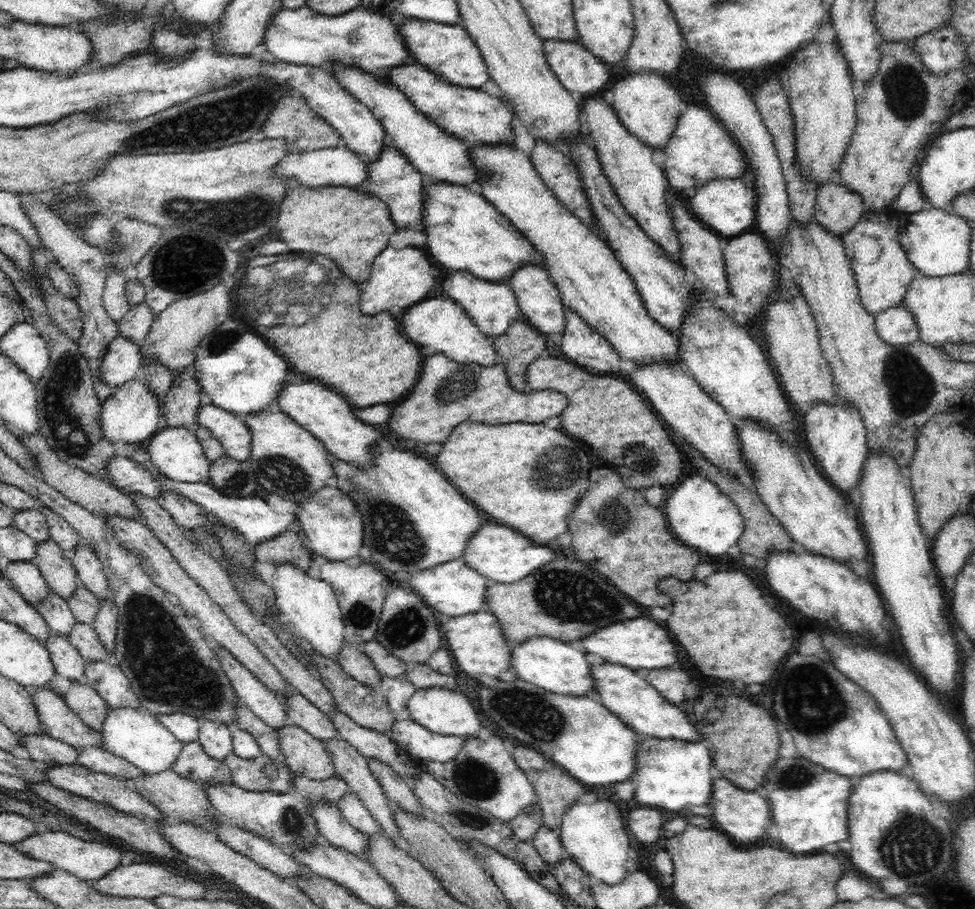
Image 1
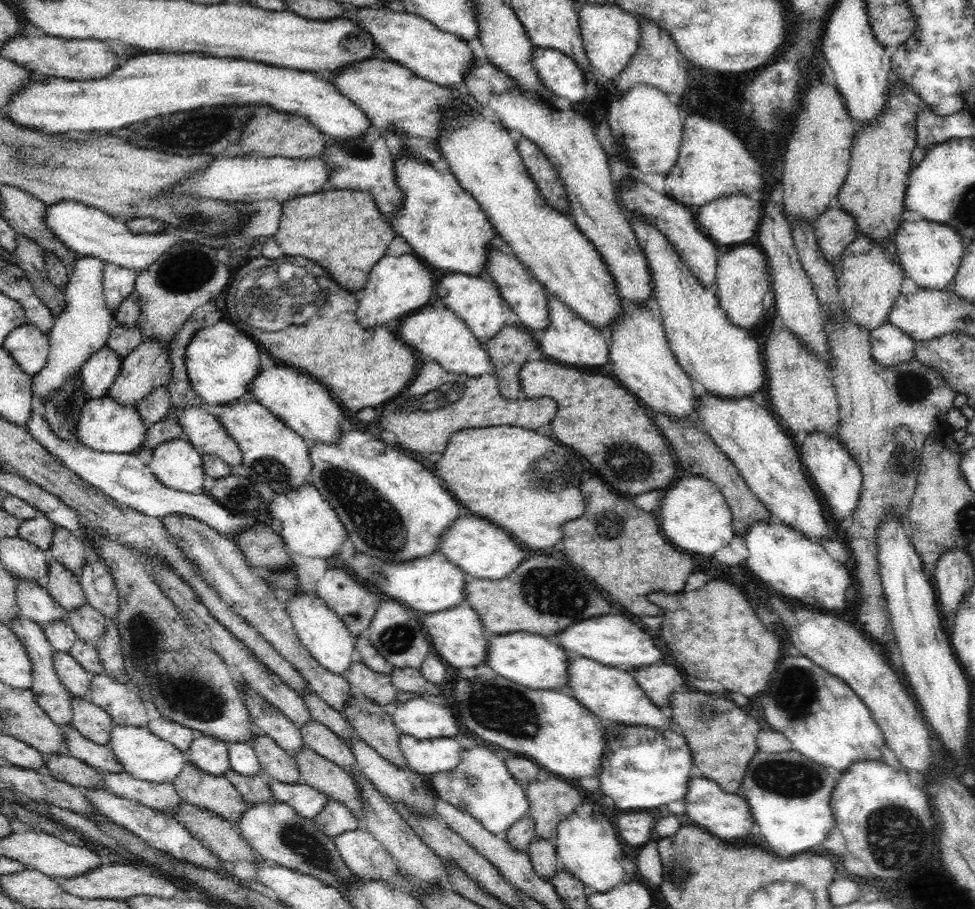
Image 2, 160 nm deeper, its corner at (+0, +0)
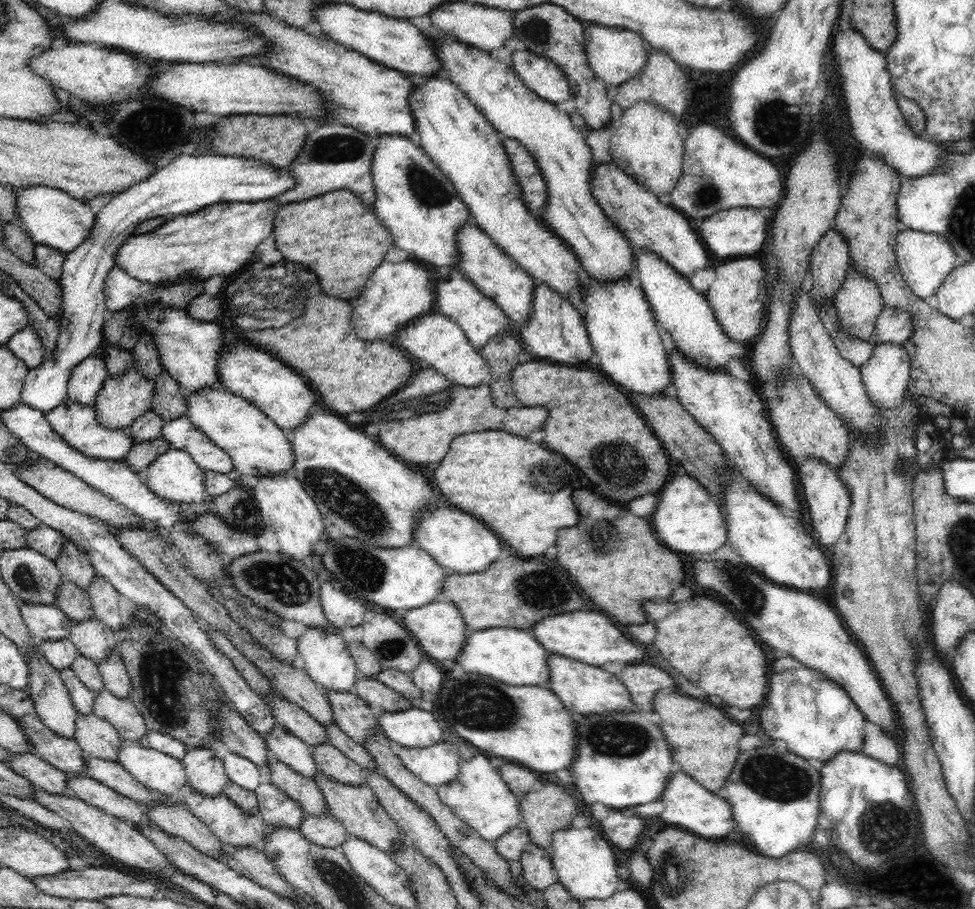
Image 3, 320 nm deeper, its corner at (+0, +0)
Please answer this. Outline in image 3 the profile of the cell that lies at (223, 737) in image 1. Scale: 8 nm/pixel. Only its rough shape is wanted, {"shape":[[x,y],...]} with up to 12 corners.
{"shape":[[194,747],[181,760],[187,784],[218,796],[231,782],[215,752]]}

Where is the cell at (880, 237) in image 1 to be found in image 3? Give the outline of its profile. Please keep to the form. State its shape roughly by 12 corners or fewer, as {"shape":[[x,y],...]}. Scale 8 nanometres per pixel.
{"shape":[[852,262],[834,300],[839,324],[872,340],[885,307],[876,280]]}

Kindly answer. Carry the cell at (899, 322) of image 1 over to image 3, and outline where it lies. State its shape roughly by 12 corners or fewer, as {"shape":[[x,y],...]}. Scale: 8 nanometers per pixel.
{"shape":[[899,343],[874,344],[860,367],[876,406],[900,406],[911,356]]}

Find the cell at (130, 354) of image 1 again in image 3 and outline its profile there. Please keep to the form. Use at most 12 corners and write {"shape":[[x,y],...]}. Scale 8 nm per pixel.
{"shape":[[102,355],[72,369],[66,399],[90,406],[109,377]]}

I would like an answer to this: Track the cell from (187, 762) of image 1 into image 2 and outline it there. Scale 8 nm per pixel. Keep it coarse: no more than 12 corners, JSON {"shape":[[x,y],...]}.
{"shape":[[186,762],[172,784],[183,800],[237,825],[247,802],[224,774]]}

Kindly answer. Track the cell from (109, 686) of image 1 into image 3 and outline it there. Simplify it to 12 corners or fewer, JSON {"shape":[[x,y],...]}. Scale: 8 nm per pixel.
{"shape":[[106,688],[93,714],[112,724],[125,741],[149,731],[132,701]]}

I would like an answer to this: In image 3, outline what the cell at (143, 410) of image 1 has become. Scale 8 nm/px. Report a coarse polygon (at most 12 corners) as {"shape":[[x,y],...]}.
{"shape":[[65,400],[45,417],[86,458],[124,459],[128,427],[99,422],[95,406]]}

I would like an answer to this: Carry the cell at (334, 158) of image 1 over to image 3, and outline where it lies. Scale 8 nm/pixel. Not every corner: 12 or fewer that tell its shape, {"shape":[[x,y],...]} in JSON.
{"shape":[[178,156],[107,199],[65,256],[57,348],[21,402],[47,413],[106,338],[104,280],[144,221],[294,187],[287,167]]}

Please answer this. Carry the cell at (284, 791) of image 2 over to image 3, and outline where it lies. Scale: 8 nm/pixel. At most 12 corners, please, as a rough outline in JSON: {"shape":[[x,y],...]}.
{"shape":[[272,783],[255,793],[269,828],[298,828],[306,815],[299,802]]}

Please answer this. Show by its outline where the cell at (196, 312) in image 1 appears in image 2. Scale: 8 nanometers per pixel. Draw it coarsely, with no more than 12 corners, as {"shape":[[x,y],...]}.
{"shape":[[146,339],[106,396],[136,405],[172,376],[168,348]]}

